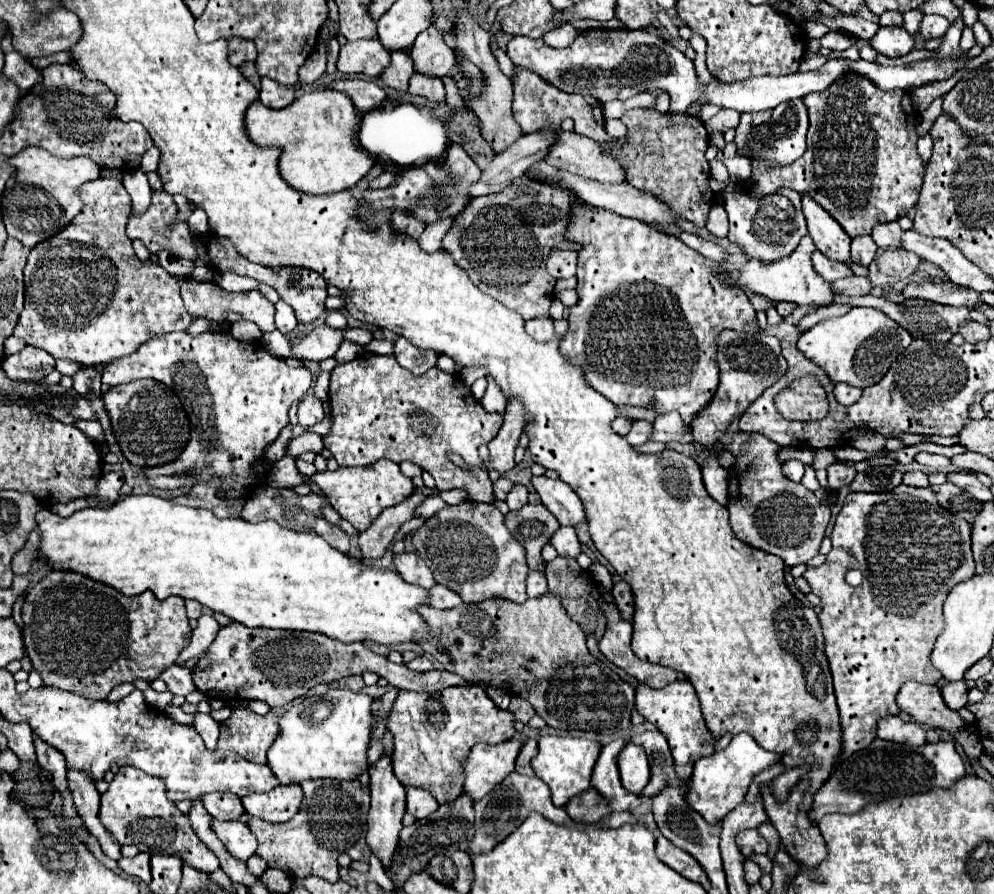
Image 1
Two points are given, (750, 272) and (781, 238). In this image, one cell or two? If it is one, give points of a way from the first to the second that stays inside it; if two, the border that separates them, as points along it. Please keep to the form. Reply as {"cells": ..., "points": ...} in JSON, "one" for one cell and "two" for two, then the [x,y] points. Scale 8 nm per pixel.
{"cells":"two","points":[[745,258],[759,258],[761,259],[761,261],[771,262],[789,256],[799,246],[801,239],[806,234],[808,234]]}

